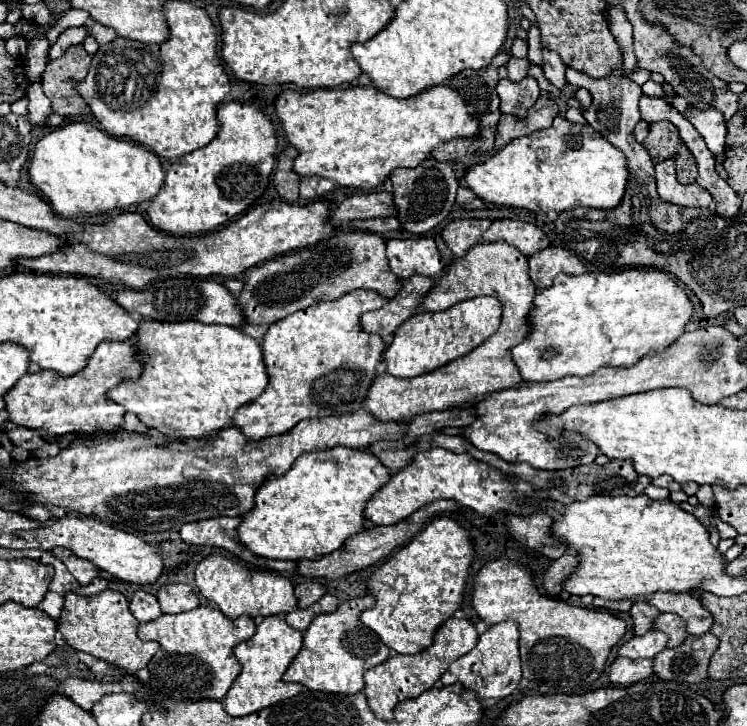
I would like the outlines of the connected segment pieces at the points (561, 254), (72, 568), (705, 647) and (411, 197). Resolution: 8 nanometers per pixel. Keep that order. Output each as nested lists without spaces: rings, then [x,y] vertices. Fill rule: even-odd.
[[[549,246],[529,258],[529,276],[537,290],[549,288],[553,284],[553,278],[561,272],[583,274],[585,266],[573,252],[561,246]]]
[[[53,548],[51,550],[53,552],[53,556],[55,558],[59,558],[65,566],[67,566],[67,570],[79,580],[79,584],[89,584],[99,572],[97,572],[97,568],[95,568],[95,564],[91,564],[91,562],[87,562],[87,560],[83,560],[83,558],[79,558],[79,556],[75,556],[71,550],[67,550],[67,548]]]
[[[709,632],[703,636],[687,636],[681,646],[665,648],[653,658],[653,672],[661,680],[701,682],[707,678],[709,658],[717,646],[719,640]]]
[[[427,158],[417,168],[395,168],[393,170],[391,180],[395,186],[395,190],[393,190],[395,206],[399,208],[397,218],[407,232],[425,234],[449,216],[449,212],[455,204],[455,192],[459,188],[455,168],[457,168],[455,162],[447,164],[447,162],[439,162],[435,158]]]

